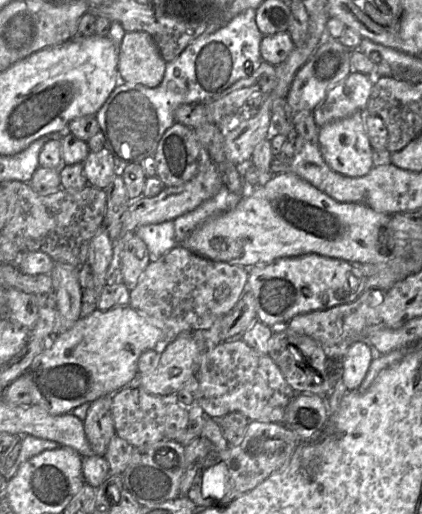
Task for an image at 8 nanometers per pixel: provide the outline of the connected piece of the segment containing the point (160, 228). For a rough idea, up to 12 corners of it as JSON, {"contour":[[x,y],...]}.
{"contour":[[174,220],[142,225],[135,232],[152,261],[178,245]]}

